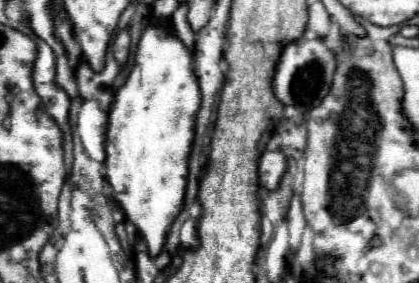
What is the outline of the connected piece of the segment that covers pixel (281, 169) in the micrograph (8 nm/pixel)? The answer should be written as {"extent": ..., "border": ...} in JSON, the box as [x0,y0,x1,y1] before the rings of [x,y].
{"extent":[258,151,286,189],"border":[[[264,151],[258,163],[260,185],[266,189],[278,189],[284,173],[286,173],[286,155],[282,151]]]}

